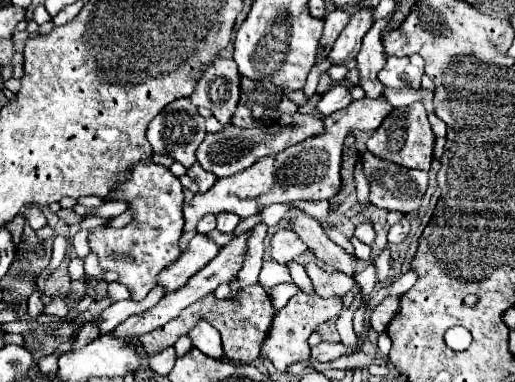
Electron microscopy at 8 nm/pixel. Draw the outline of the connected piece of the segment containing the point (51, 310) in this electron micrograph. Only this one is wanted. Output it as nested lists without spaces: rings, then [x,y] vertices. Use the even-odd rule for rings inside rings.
[[[69,294],[62,298],[55,298],[54,301],[52,301],[50,304],[44,305],[41,313],[55,315],[58,317],[66,317],[68,313],[68,308],[67,308],[68,298]]]

